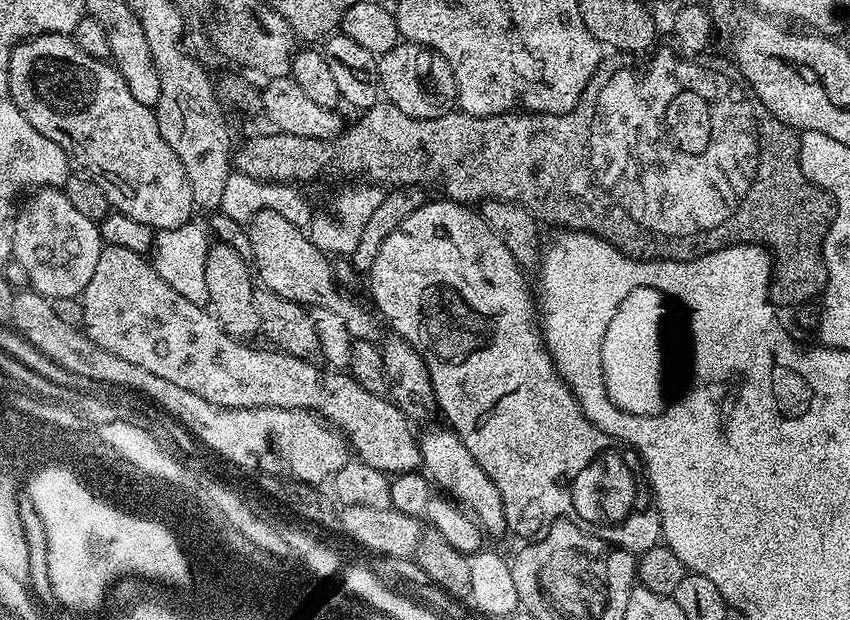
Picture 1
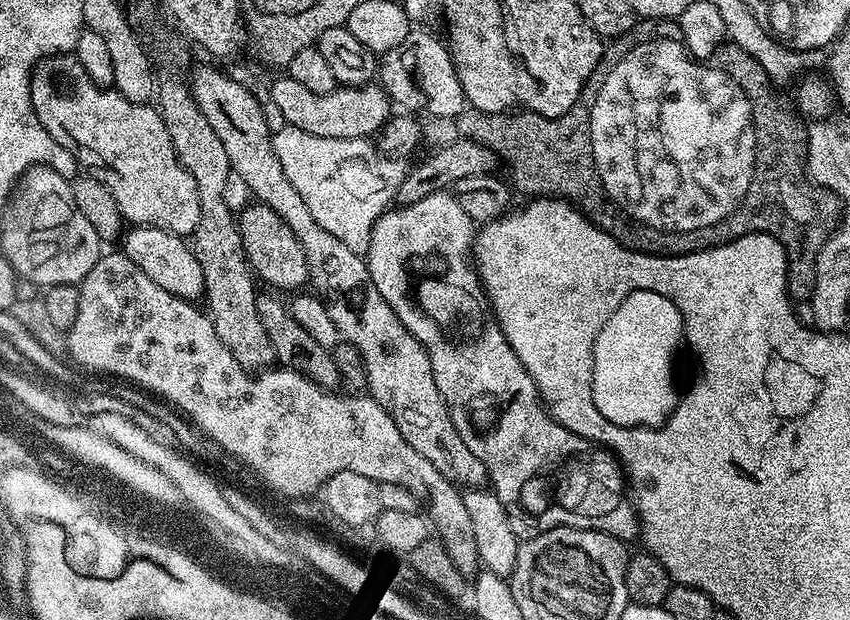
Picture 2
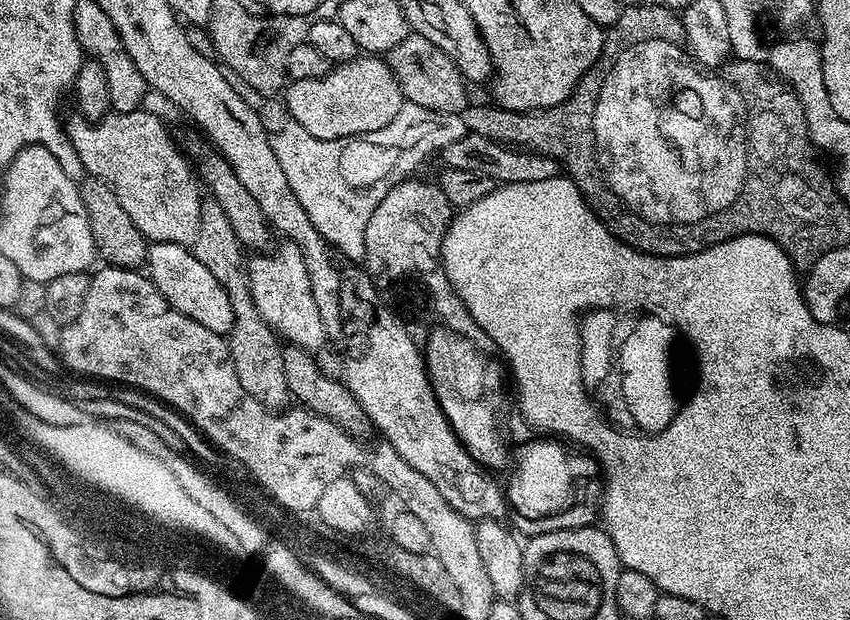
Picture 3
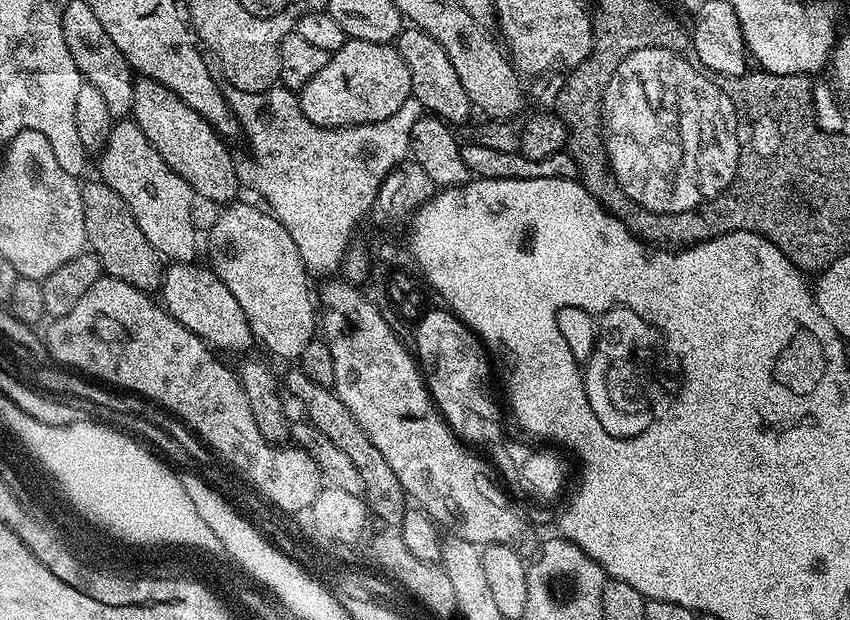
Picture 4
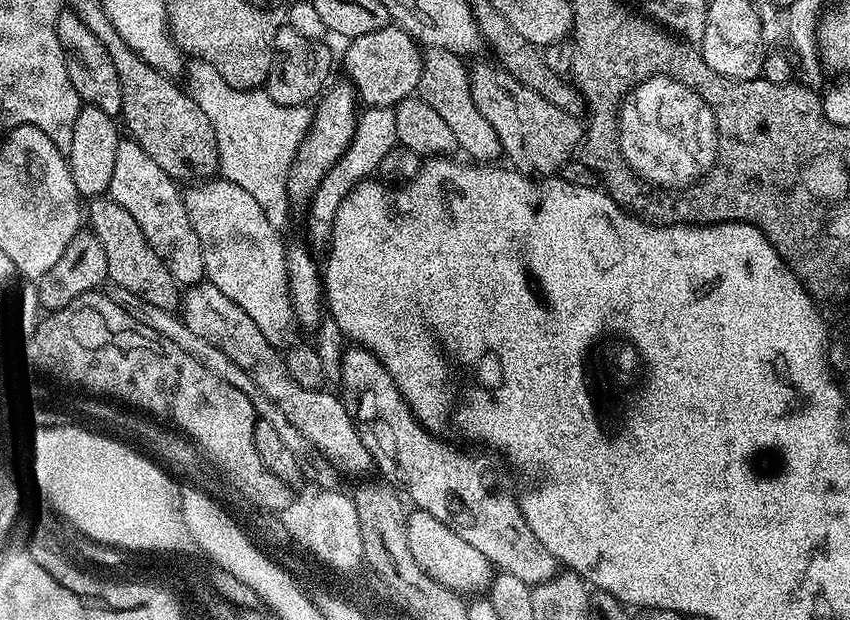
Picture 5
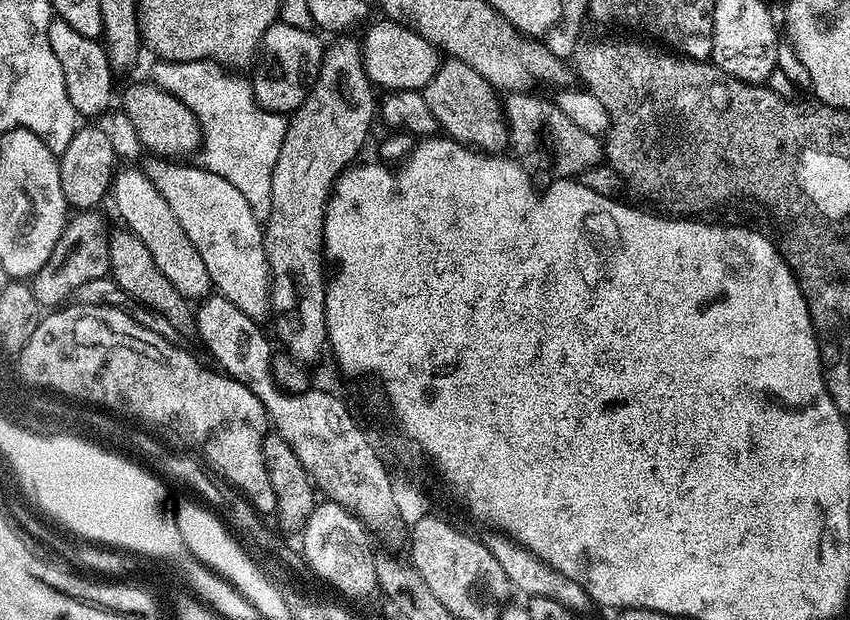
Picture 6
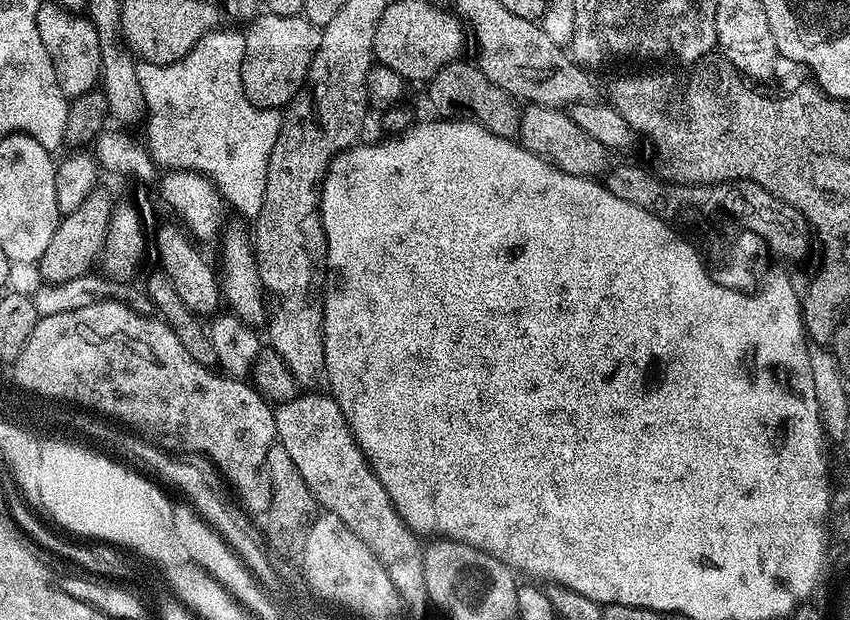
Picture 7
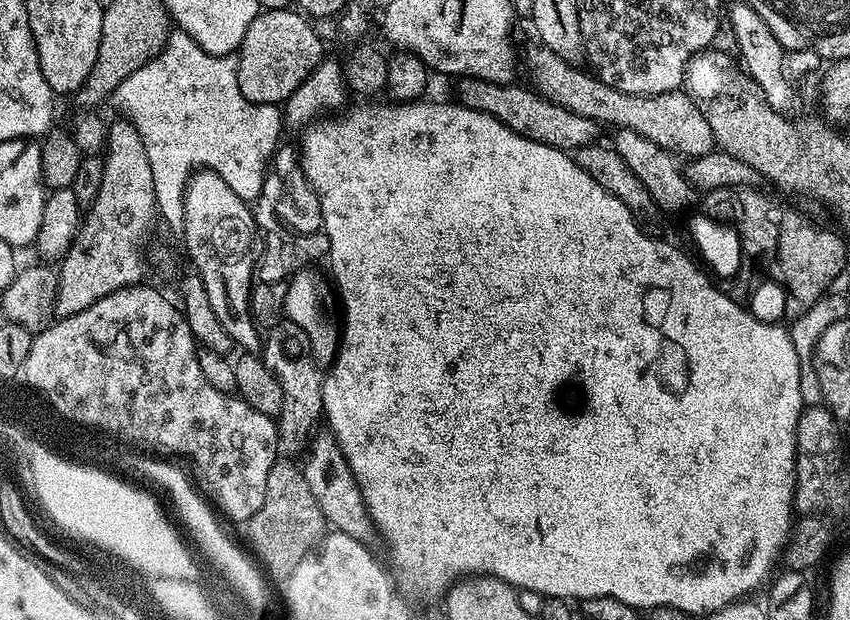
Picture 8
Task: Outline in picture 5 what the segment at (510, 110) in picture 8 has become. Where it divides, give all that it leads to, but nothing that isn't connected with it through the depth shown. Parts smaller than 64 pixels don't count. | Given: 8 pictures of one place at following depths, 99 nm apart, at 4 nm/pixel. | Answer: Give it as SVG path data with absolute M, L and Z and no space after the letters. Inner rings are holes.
M425 47L422 52L424 69L420 75L419 95L437 112L446 126L450 126L456 139L456 147L472 162L496 162L501 159L502 149L494 126L482 116L482 110L474 104L470 88L470 68L461 57L450 50ZM465 64L465 65L464 65Z

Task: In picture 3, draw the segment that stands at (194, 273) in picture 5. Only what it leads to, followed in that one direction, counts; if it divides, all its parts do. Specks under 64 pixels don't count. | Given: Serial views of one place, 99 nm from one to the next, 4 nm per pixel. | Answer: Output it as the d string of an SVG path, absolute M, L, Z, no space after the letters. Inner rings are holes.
M144 111L112 112L95 122L85 120L79 114L73 115L73 120L67 121L66 124L68 140L74 146L74 150L78 150L78 158L82 158L85 173L89 176L97 176L99 180L106 182L106 186L114 190L114 194L118 194L118 202L122 202L122 210L130 214L130 222L138 226L144 237L152 242L190 246L198 234L200 225L201 185L194 175L193 165L191 168L184 161L183 154L176 149L176 144L163 122L154 113Z

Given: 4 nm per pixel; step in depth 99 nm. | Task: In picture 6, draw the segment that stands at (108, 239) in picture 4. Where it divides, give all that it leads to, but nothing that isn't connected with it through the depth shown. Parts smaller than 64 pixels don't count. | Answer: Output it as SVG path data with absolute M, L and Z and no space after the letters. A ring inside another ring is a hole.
M113 231L108 237L108 257L110 258L110 276L116 280L122 290L129 293L133 301L143 301L158 314L162 314L181 337L197 335L196 308L186 297L178 294L170 278L166 278L166 274L162 274L162 270L154 266L154 258L150 258L150 250L146 250L146 242L142 242L133 232Z

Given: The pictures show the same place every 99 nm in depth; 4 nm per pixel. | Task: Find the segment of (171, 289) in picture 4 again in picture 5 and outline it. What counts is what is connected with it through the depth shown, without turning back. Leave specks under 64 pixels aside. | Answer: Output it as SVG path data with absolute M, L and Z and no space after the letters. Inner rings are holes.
M207 282L191 285L182 296L182 319L186 326L206 338L211 345L218 346L238 366L242 366L266 392L267 397L278 404L289 422L304 435L307 443L312 448L316 447L313 449L323 454L339 473L349 472L352 476L363 477L368 474L363 472L373 471L370 450L366 450L360 431L356 428L356 421L352 419L352 413L343 399L329 390L306 390L298 386L298 382L290 378L290 370L286 370L281 349L270 346L262 330L254 326L254 318L250 318L242 306L230 302L230 298L226 298L218 286Z

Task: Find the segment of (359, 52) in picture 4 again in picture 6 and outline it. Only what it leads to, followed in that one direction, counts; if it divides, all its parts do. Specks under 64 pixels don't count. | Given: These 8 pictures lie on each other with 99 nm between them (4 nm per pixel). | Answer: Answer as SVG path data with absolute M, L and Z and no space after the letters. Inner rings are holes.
M380 18L380 21L362 36L362 51L368 79L377 89L384 88L383 90L423 90L442 63L442 56L436 45L420 35L415 28L399 20L387 18Z

